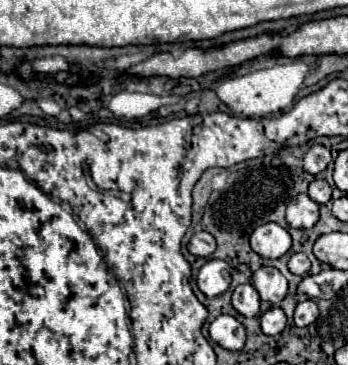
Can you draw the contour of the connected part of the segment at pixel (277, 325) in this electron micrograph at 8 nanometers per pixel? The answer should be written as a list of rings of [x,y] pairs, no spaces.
[[[271,307],[267,313],[261,315],[261,329],[265,335],[281,333],[285,323],[287,323],[287,317],[285,317],[283,309],[279,309],[279,307]]]

